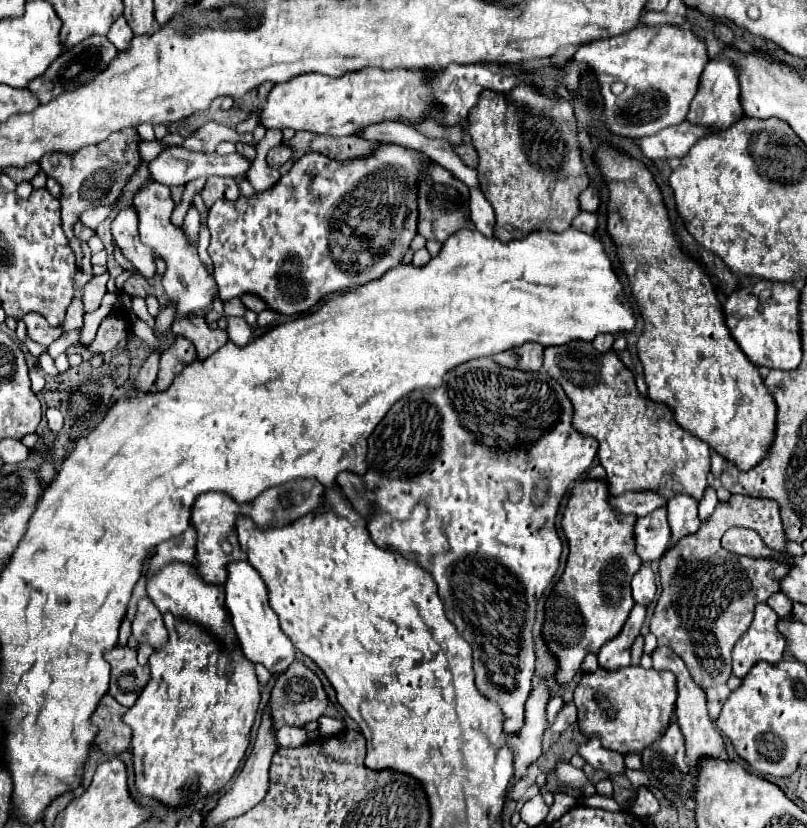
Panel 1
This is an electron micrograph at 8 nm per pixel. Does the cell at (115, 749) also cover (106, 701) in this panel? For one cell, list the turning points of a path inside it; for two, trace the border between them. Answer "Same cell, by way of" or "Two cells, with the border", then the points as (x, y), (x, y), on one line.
Same cell, by way of (117, 747), (115, 719)

